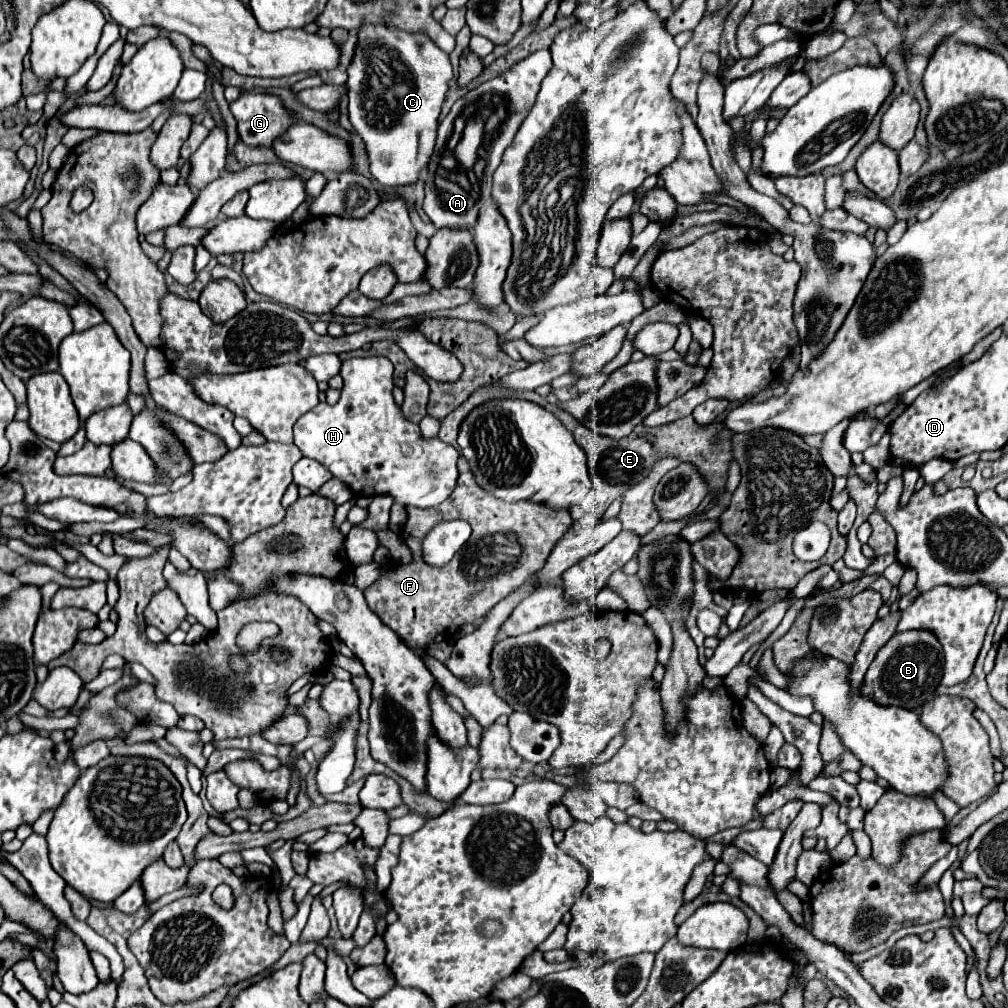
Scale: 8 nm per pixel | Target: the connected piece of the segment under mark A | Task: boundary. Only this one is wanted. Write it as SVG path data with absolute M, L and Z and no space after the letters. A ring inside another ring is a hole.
M540 49L520 63L516 63L506 73L478 85L476 89L468 91L462 99L458 99L452 111L442 119L438 127L436 149L428 165L426 175L426 199L424 211L432 219L438 229L468 229L472 231L480 207L490 201L492 191L492 173L500 165L504 149L512 143L518 127L522 125L524 117L532 109L536 95L540 91L542 79L552 69L552 55L550 49ZM456 121L464 123L464 131L460 139L452 139ZM468 127L480 131L478 145L470 143L466 137Z

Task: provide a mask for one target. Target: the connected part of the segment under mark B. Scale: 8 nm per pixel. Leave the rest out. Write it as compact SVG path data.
M904 631L896 633L872 661L862 691L870 695L880 705L918 709L922 707L936 691L942 679L944 669L944 651L938 639L930 631Z

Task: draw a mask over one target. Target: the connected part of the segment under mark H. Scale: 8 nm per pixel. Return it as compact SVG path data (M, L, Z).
M354 357L342 363L340 377L344 379L340 401L330 407L318 403L308 415L302 415L294 425L294 443L300 451L322 463L334 477L344 481L358 497L392 495L404 507L434 507L442 503L456 487L458 451L440 439L422 439L420 427L404 419L392 397L394 365L386 357Z

